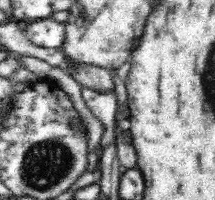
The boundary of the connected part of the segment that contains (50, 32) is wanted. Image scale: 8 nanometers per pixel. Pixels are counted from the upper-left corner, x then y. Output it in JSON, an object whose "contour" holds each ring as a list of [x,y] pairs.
{"contour":[[[52,17],[25,23],[23,30],[25,37],[35,46],[44,48],[62,47],[65,41],[65,23],[59,23]]]}

